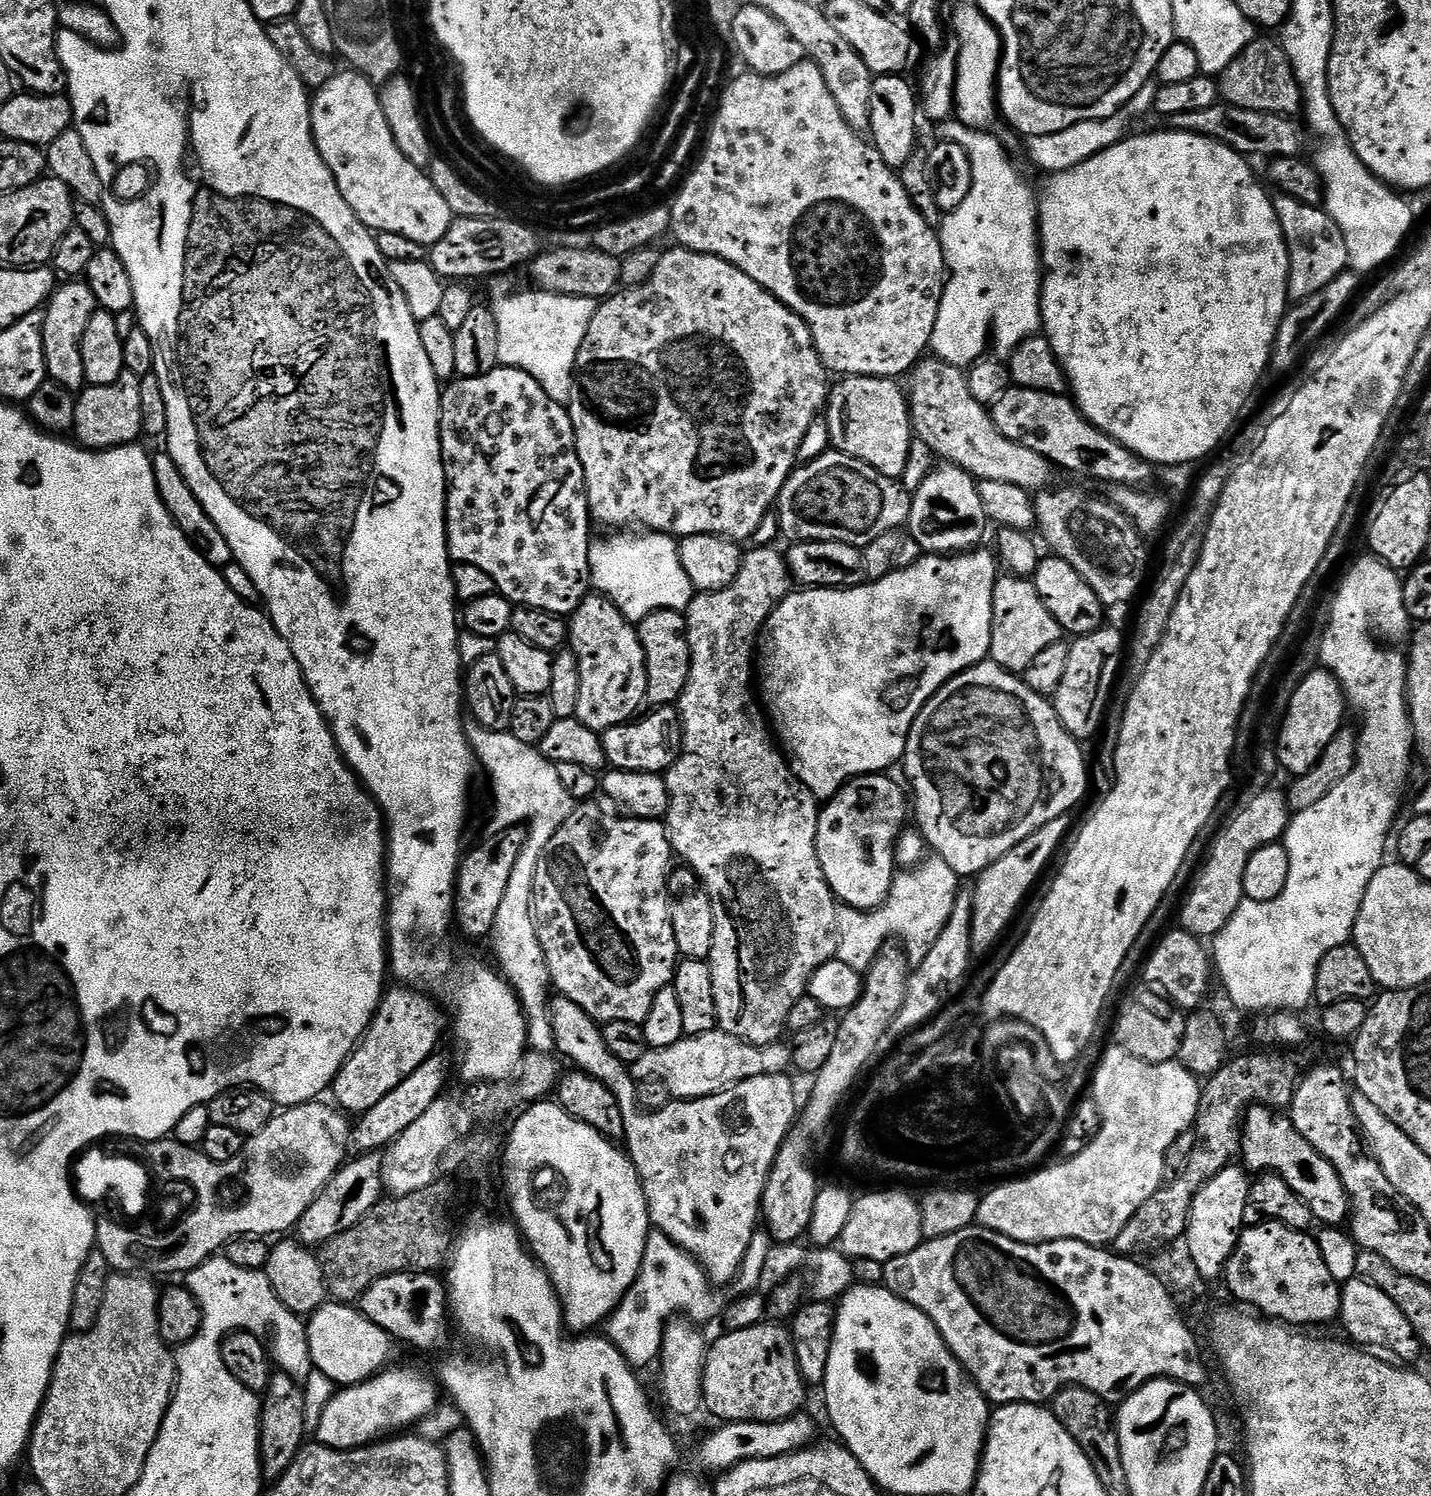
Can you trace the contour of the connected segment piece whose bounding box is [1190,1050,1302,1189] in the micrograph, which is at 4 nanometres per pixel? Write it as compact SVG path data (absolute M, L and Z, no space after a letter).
M1260 1050L1245 1056L1233 1055L1212 1076L1207 1077L1200 1094L1200 1109L1192 1131L1196 1140L1191 1147L1195 1189L1201 1188L1222 1169L1229 1167L1240 1149L1242 1117L1253 1104L1267 1104L1273 1110L1291 1105L1296 1085L1302 1079L1300 1060L1292 1050Z

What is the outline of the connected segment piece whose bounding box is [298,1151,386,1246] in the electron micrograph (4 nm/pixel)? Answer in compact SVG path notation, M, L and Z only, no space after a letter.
M366 1152L357 1157L357 1160L349 1159L337 1168L332 1179L316 1195L313 1204L302 1214L298 1225L298 1239L301 1244L324 1245L330 1238L353 1228L373 1206L380 1203L386 1192L381 1153Z

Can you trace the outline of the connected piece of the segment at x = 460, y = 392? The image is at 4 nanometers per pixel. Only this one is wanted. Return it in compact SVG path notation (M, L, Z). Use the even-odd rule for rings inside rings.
M498 366L481 376L453 379L443 389L440 398L440 457L444 459L444 473L448 479L444 525L448 531L449 557L457 564L469 564L478 566L478 570L486 570L486 574L494 578L496 592L511 600L513 605L546 610L561 618L571 617L584 597L589 595L592 571L588 565L588 492L584 489L584 471L576 453L576 435L567 407L550 399L533 376L517 368Z

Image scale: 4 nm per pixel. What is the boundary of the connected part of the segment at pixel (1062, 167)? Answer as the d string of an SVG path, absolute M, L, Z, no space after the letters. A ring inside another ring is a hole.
M1152 82L1142 86L1142 90L1131 102L1118 109L1115 114L1105 120L1083 120L1058 134L1031 137L1027 144L1033 162L1040 168L1048 168L1049 173L1065 172L1067 168L1078 166L1082 162L1086 162L1086 158L1114 146L1119 140L1124 139L1126 133L1131 129L1128 127L1131 126L1132 120L1138 119L1143 112L1151 113L1153 111L1152 103L1156 97L1156 89L1157 85Z

